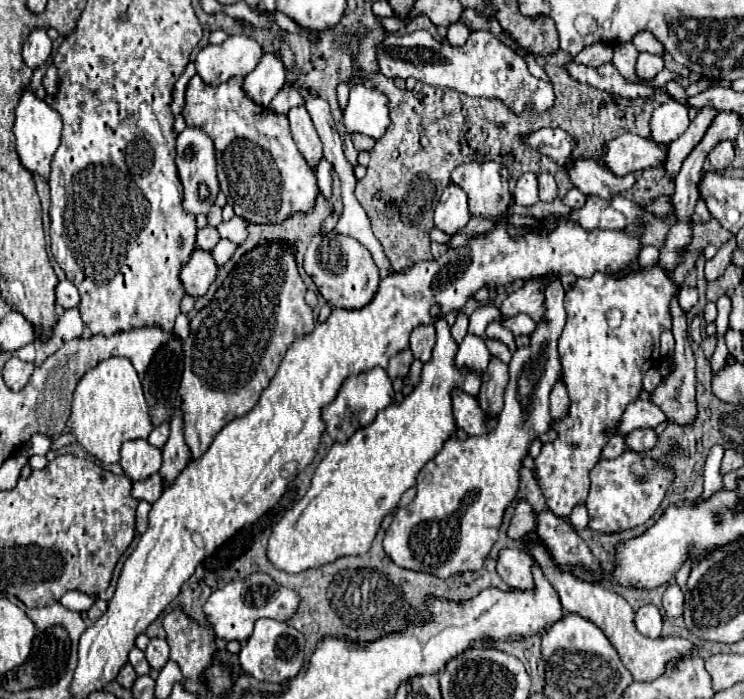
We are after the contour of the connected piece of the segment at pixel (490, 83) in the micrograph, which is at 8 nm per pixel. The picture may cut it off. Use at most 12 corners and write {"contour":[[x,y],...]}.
{"contour":[[428,31],[378,45],[386,77],[416,77],[512,113],[544,113],[550,83],[486,31]]}

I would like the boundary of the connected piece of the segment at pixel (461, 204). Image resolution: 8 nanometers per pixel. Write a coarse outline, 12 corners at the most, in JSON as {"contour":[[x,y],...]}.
{"contour":[[450,183],[434,211],[448,235],[468,223],[468,197]]}

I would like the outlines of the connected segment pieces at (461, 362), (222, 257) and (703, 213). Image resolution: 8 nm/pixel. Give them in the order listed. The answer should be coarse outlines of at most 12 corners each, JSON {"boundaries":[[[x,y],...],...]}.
{"boundaries":[[[466,335],[456,353],[456,367],[482,373],[490,351],[484,339]],[[220,239],[210,253],[218,265],[232,257],[236,245]],[[698,199],[692,221],[706,223],[712,219],[704,199]]]}

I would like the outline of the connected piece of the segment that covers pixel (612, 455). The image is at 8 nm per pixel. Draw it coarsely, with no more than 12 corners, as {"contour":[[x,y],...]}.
{"contour":[[624,437],[608,439],[602,459],[616,459],[626,451]]}

